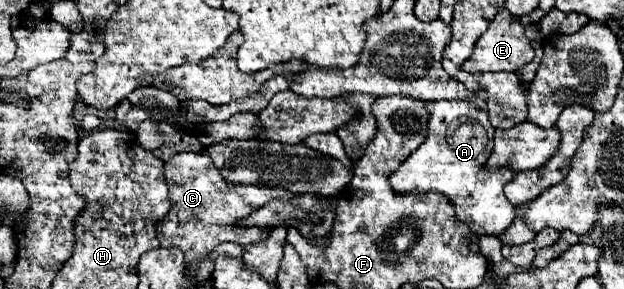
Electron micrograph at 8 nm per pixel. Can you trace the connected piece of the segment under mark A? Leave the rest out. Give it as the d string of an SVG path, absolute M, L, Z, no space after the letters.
M439 100L431 102L431 122L427 140L399 166L391 176L393 190L405 192L443 192L455 206L457 218L475 234L503 234L515 220L515 208L507 200L503 186L517 174L509 166L487 168L493 150L495 128L487 118L487 102L471 100Z

